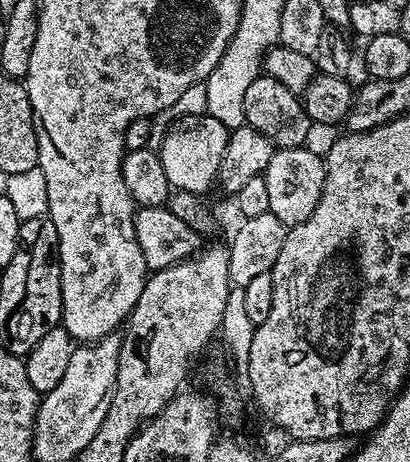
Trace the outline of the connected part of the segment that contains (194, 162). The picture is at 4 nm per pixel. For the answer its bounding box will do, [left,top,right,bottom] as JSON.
[160,111,231,195]

